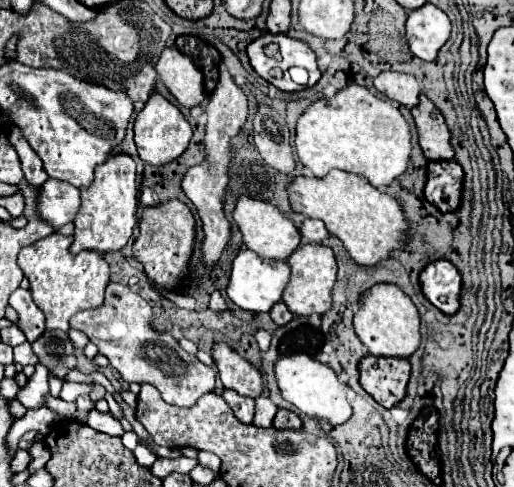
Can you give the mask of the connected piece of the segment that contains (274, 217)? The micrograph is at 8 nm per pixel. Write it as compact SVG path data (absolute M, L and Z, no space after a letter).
M239 196L235 210L233 210L233 220L235 220L235 224L241 232L243 246L253 250L261 258L287 260L301 244L301 236L299 236L297 226L287 216L277 212L275 206L271 206L265 200L257 200L257 198L251 198L251 196Z

